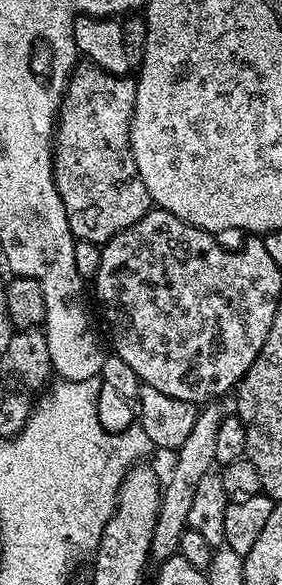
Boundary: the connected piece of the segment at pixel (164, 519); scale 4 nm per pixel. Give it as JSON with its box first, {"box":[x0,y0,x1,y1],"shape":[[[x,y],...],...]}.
{"box":[151,401,224,561],"shape":[[[212,401],[202,408],[197,417],[197,425],[193,425],[185,445],[174,452],[175,464],[171,467],[171,476],[165,479],[163,487],[163,500],[159,506],[159,520],[153,529],[153,541],[151,542],[151,559],[162,561],[176,554],[183,532],[188,530],[189,509],[193,506],[193,497],[197,494],[197,485],[201,477],[212,474],[216,466],[217,457],[217,431],[223,420],[224,408],[219,408],[218,402]]]}

